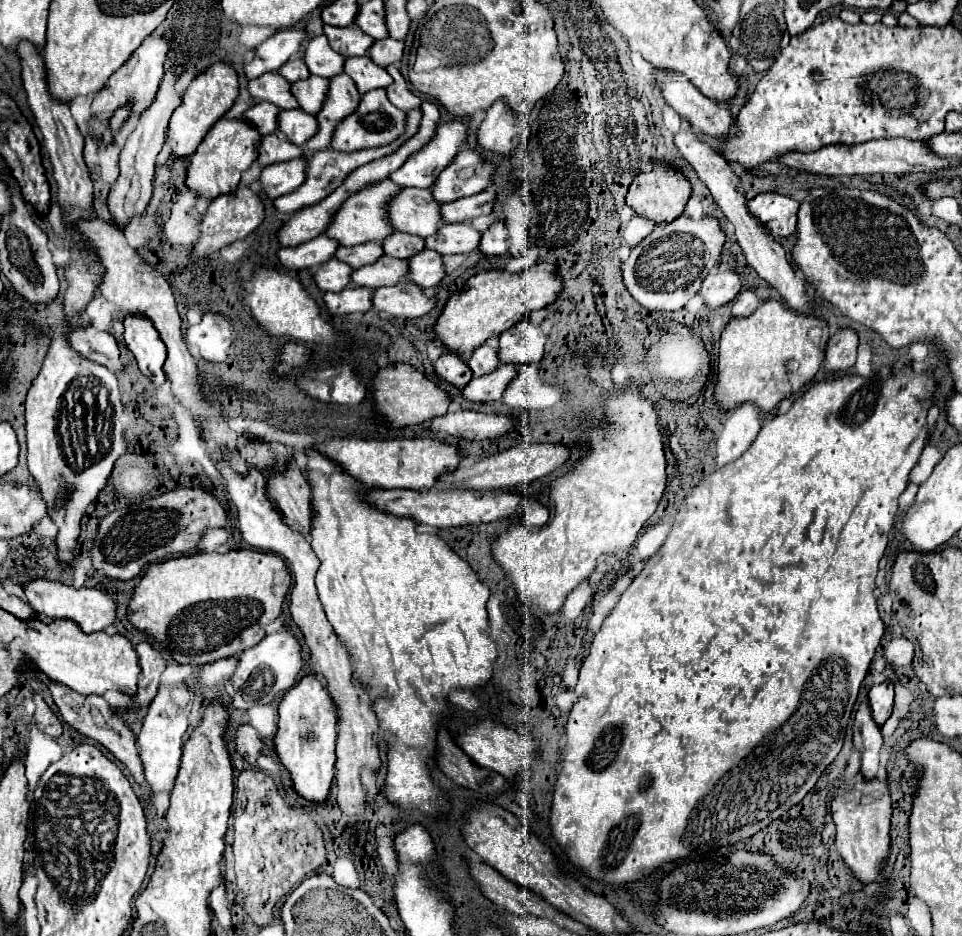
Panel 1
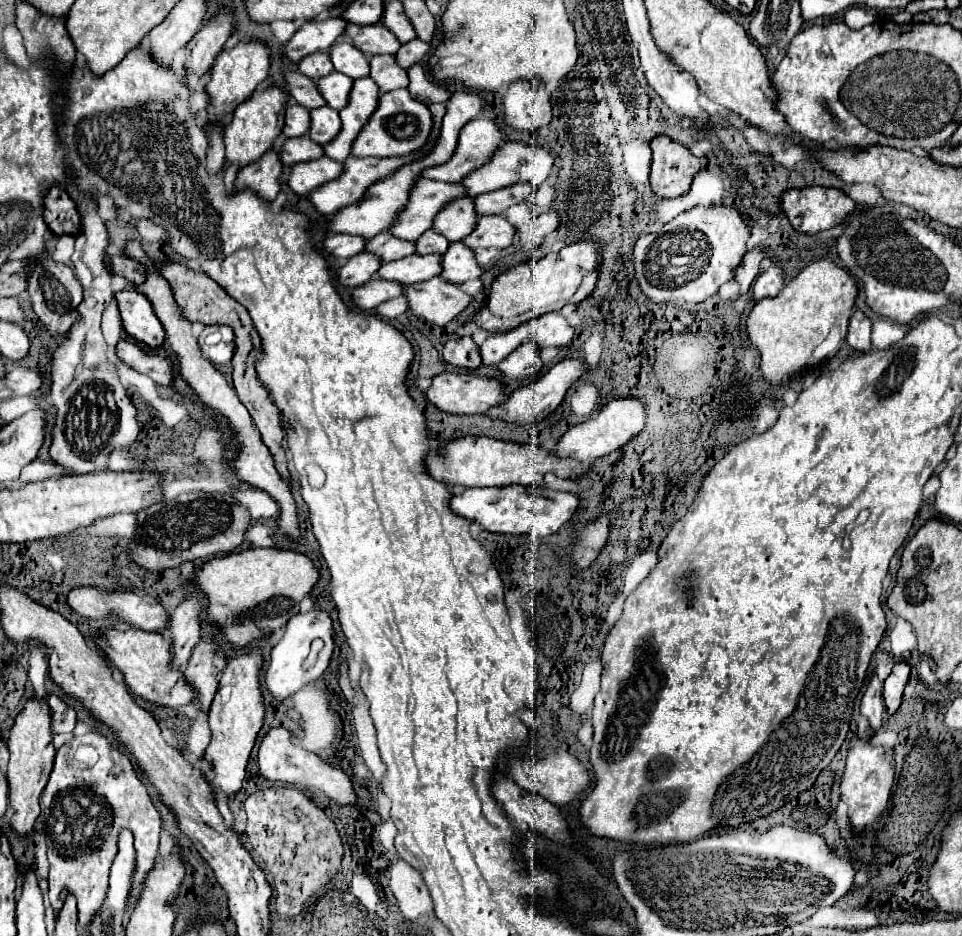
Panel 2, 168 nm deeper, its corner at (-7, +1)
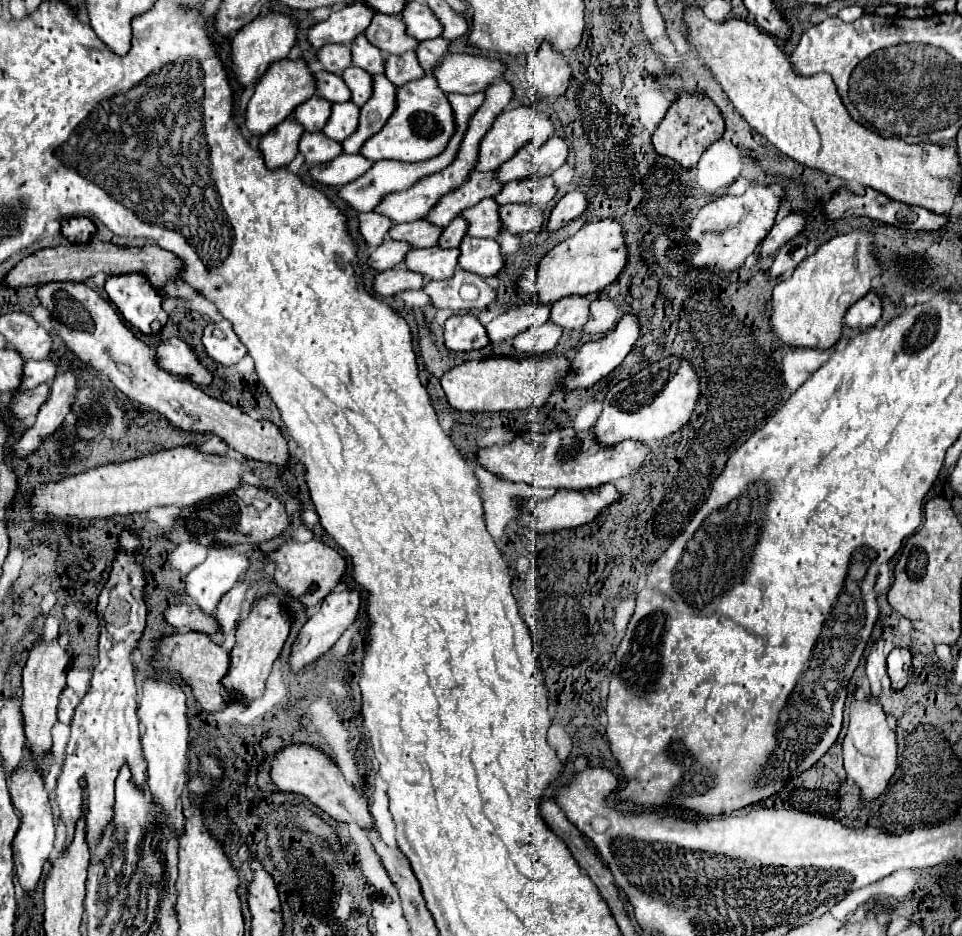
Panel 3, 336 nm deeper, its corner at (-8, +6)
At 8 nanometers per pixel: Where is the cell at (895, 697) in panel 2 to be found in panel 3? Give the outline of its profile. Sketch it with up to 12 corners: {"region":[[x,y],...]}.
{"region":[[906,648],[888,654],[892,690],[902,690],[912,676],[912,654]]}

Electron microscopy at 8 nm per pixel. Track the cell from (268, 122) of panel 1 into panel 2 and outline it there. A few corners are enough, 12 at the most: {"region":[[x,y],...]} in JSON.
{"region":[[289,105],[283,135],[301,137],[311,127],[311,111]]}

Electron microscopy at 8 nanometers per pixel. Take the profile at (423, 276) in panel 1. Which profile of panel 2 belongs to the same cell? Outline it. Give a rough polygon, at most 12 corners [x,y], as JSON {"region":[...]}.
{"region":[[451,243],[443,255],[443,279],[465,283],[481,277],[475,251]]}

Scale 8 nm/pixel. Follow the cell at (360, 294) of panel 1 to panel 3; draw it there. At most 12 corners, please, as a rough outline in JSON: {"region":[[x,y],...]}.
{"region":[[406,268],[378,272],[372,290],[394,296],[420,290],[424,278]]}

